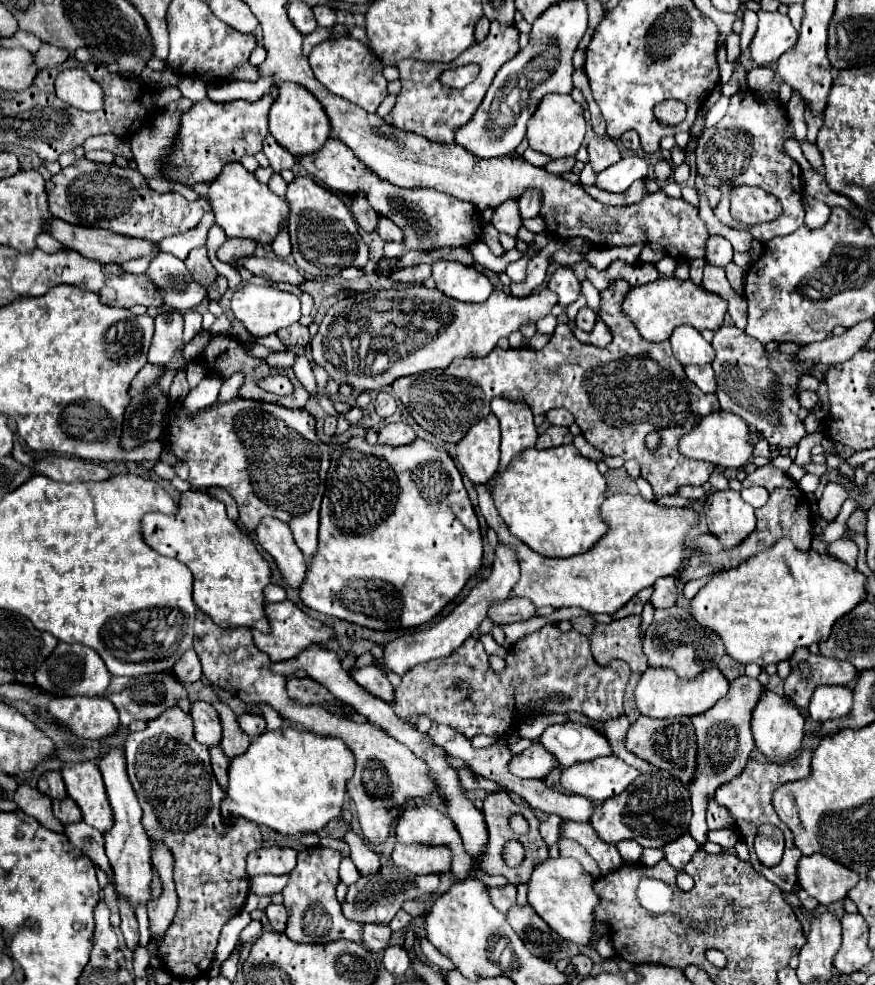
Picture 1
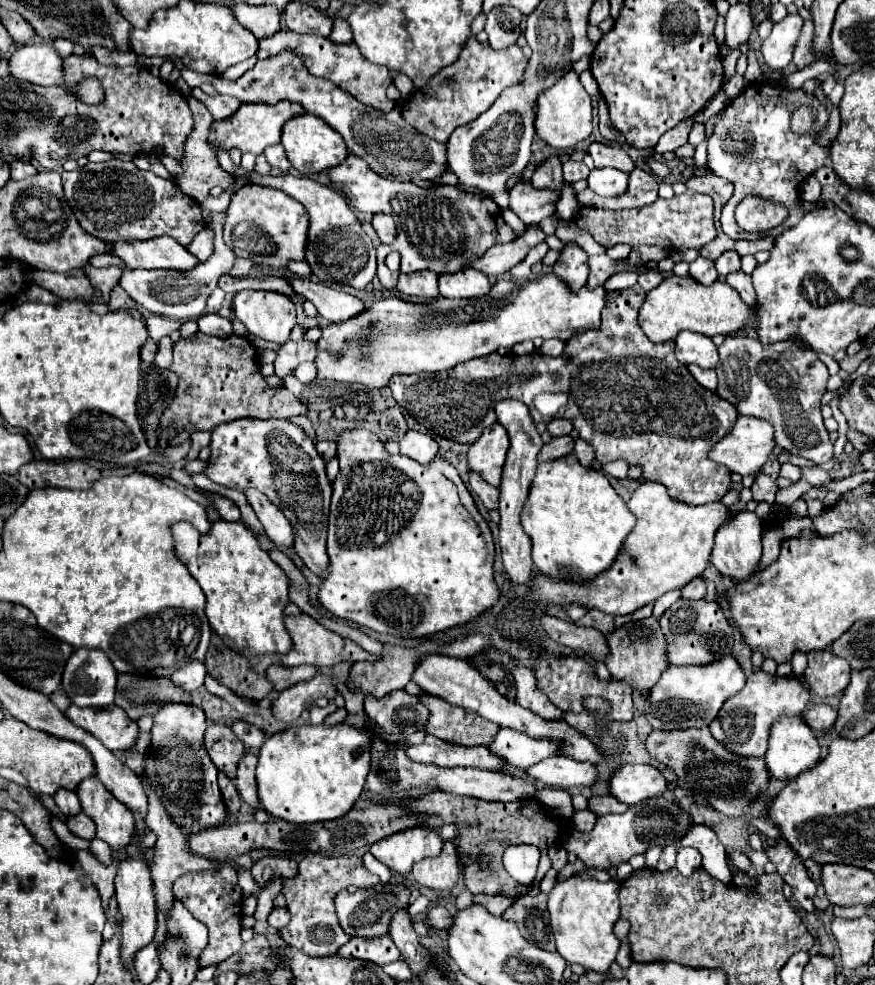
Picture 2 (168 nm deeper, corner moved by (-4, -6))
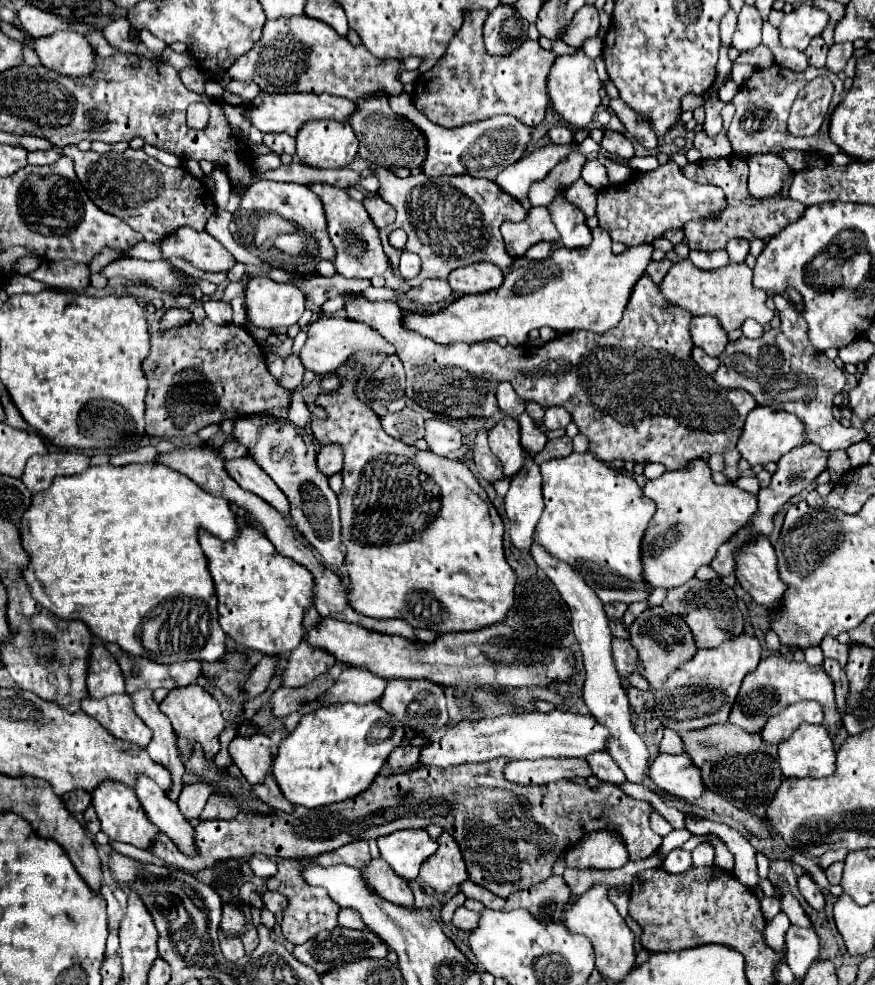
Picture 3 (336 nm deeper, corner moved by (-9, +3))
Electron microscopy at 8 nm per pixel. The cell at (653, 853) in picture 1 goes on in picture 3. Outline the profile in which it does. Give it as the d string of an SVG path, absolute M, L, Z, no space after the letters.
M677 848L677 850L671 850L663 862L663 868L669 872L669 874L683 874L687 872L689 868L693 866L693 860L691 860L691 852L685 852L683 848Z

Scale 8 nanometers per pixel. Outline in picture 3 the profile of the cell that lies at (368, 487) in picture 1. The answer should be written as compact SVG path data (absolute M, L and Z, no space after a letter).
M347 362L341 368L337 368L337 376L341 378L341 386L331 392L321 392L315 398L315 404L321 406L327 412L327 418L313 418L311 420L311 430L315 440L322 446L327 444L337 444L343 448L343 490L339 494L339 508L341 508L341 536L347 546L347 558L345 558L345 568L349 572L349 602L351 606L371 618L403 618L409 622L413 628L425 628L433 630L437 634L447 634L447 632L473 632L477 628L487 628L489 624L501 622L507 612L515 606L515 582L517 576L513 568L505 560L503 552L503 520L501 516L489 506L485 490L479 486L477 478L469 470L467 464L459 460L449 460L435 456L433 452L423 452L417 450L415 446L407 446L401 440L391 438L383 428L379 416L367 408L359 398L357 398L357 382L363 376L363 368L357 362Z

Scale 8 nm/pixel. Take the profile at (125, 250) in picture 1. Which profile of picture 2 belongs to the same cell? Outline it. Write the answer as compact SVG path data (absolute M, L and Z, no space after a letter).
M172 237L152 241L114 241L112 257L118 257L126 269L192 269L198 259Z

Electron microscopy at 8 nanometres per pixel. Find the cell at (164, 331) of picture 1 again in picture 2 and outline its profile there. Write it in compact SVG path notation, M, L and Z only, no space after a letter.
M152 315L148 321L146 321L146 327L148 327L148 333L152 337L152 341L156 345L160 345L160 339L166 337L166 335L172 335L176 331L180 331L180 321L174 321L174 319L168 319L168 317L158 317L158 315Z

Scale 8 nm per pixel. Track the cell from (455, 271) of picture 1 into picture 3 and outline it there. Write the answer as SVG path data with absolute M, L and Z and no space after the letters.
M477 262L473 266L453 270L449 274L449 284L461 294L481 294L497 290L503 284L503 272L491 262Z

